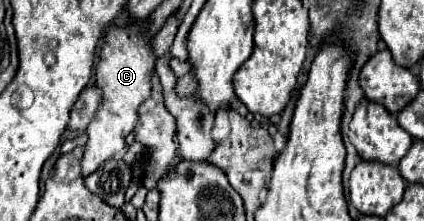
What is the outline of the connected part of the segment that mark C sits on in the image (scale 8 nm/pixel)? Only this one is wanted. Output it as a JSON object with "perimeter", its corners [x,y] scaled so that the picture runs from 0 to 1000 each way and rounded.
{"perimeter":[[[274,122],[250,149],[236,285],[226,303],[226,385],[241,403],[241,475],[203,584],[203,692],[193,719],[193,783],[226,774],[250,719],[269,710],[297,665],[297,611],[316,593],[325,538],[325,475],[354,439],[354,339],[363,321],[363,249],[354,240],[354,186],[344,186],[311,122]]]}

